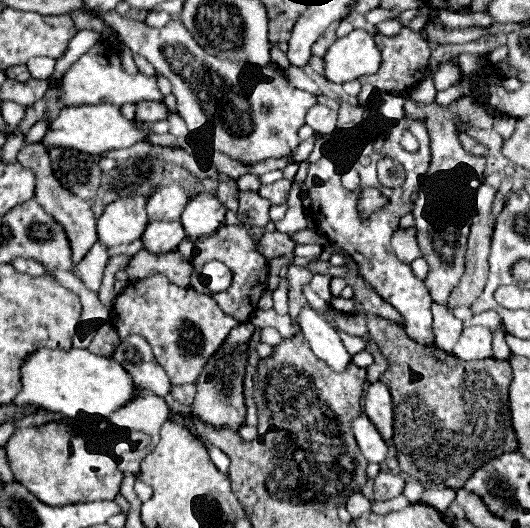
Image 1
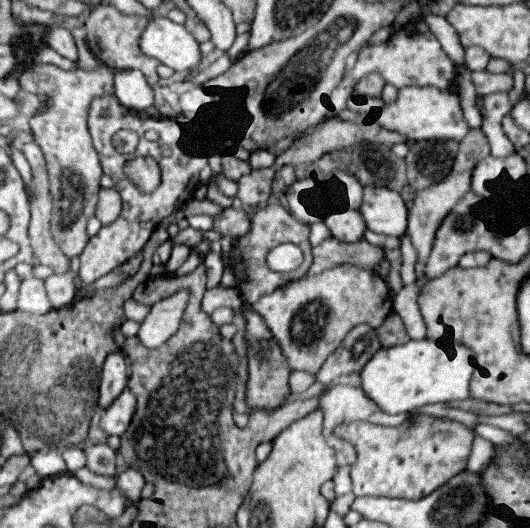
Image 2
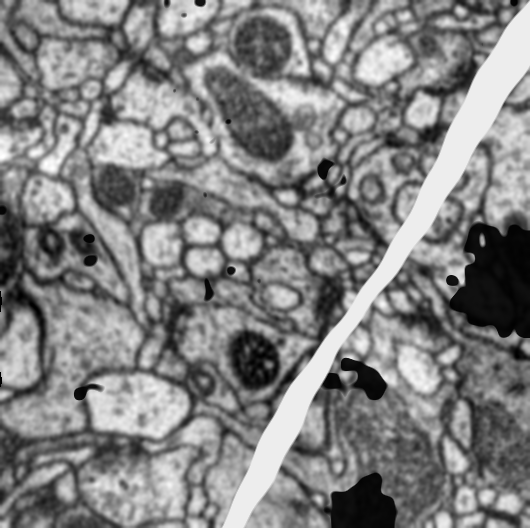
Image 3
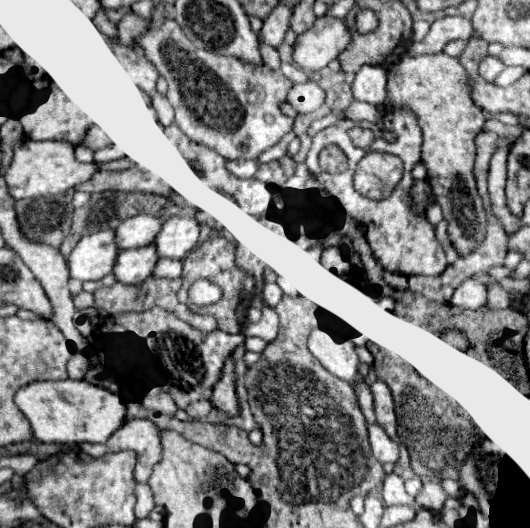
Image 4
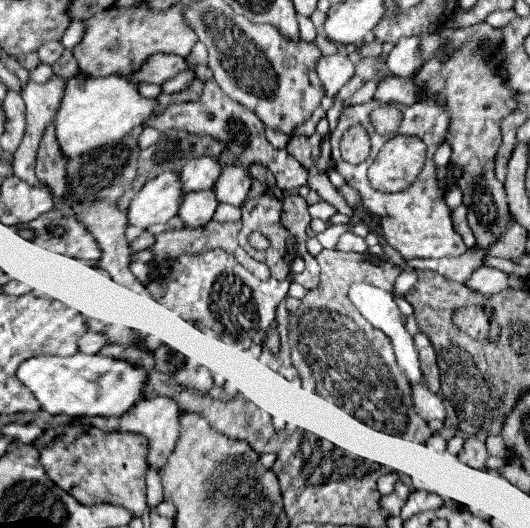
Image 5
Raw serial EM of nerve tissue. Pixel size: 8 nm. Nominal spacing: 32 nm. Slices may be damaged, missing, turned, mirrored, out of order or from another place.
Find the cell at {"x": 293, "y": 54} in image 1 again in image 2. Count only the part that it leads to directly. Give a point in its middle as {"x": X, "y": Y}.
{"x": 219, "y": 22}

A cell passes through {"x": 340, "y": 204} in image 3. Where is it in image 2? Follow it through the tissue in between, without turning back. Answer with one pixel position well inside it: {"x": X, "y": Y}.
{"x": 228, "y": 188}

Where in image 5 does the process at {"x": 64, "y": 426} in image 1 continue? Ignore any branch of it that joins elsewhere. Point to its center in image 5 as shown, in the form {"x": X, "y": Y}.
{"x": 88, "y": 463}

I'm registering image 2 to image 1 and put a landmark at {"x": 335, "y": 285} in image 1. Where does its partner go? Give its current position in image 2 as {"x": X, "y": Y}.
{"x": 166, "y": 254}

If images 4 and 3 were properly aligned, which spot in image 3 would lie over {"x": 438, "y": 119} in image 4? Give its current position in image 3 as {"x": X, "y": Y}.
{"x": 506, "y": 165}

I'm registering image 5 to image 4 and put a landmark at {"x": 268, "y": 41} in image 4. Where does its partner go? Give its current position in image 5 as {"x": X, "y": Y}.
{"x": 304, "y": 10}

